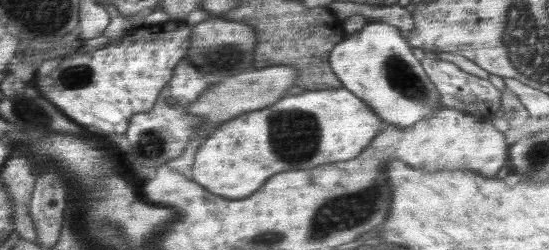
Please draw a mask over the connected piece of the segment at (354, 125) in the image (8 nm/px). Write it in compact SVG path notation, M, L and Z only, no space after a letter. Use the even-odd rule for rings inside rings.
M341 87L283 97L263 110L241 114L220 126L198 148L190 179L213 194L245 198L279 172L350 161L378 135L385 122L356 94Z

